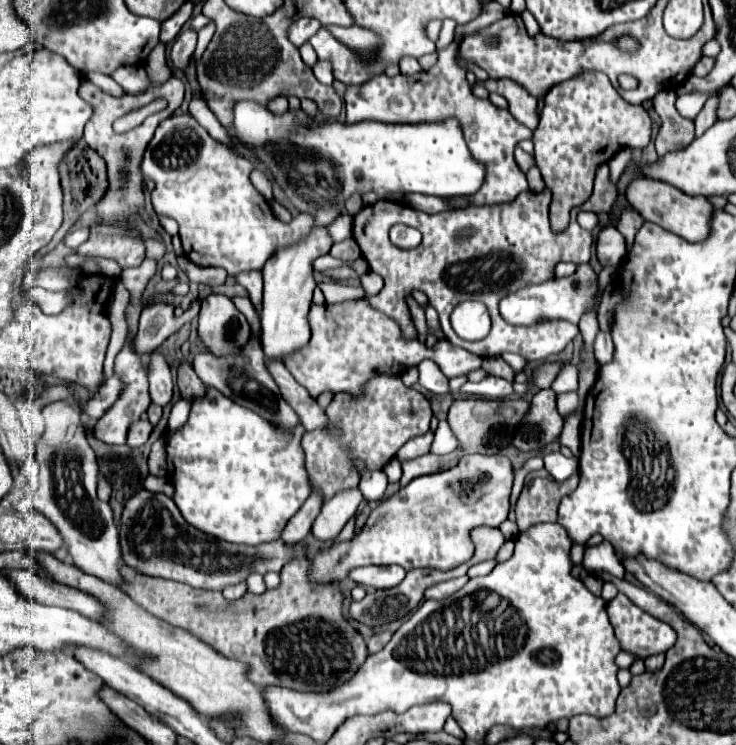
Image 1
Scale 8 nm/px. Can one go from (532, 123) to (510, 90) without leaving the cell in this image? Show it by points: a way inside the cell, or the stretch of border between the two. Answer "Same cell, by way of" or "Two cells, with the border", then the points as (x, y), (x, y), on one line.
Same cell, by way of (523, 116)

